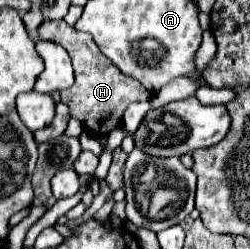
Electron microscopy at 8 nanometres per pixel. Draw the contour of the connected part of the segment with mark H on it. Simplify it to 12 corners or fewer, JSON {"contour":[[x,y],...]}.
{"contour":[[44,21],[42,41],[62,45],[76,81],[62,103],[96,137],[150,93],[122,75],[90,35]]}

